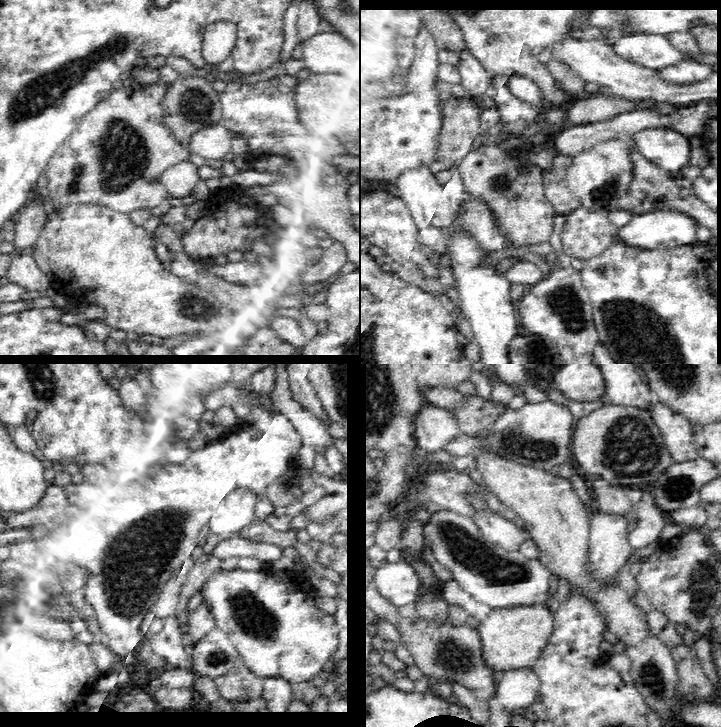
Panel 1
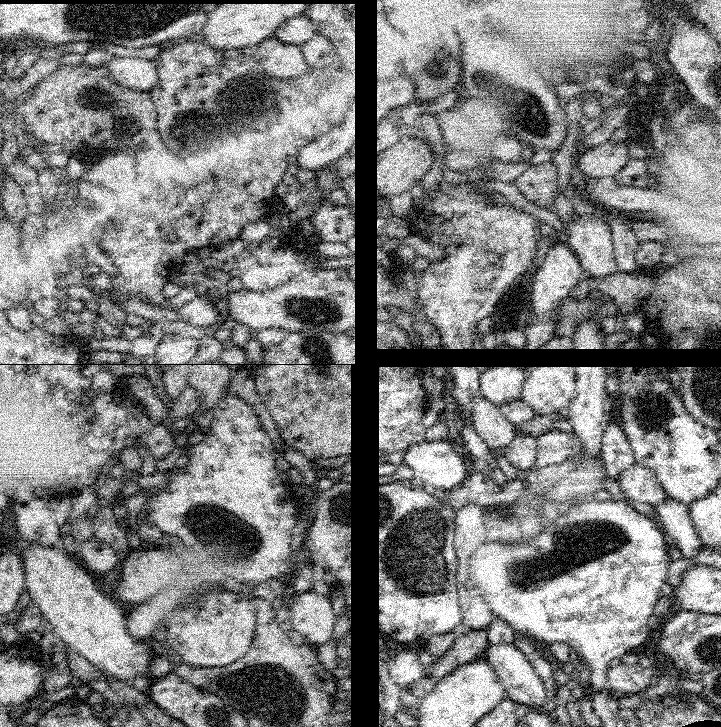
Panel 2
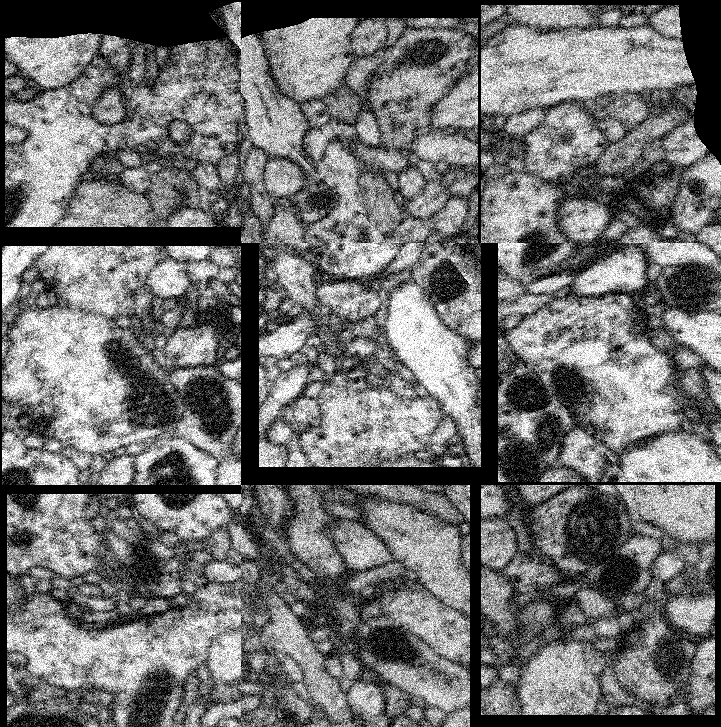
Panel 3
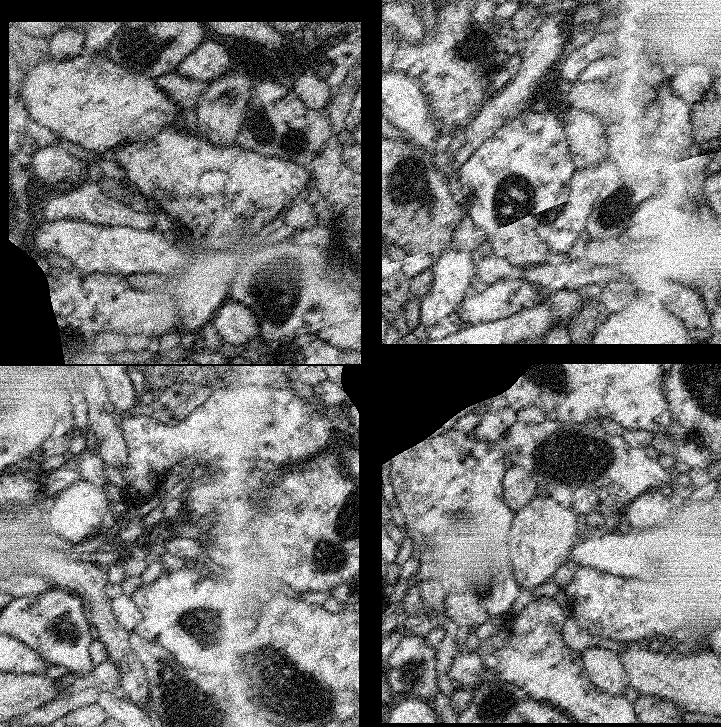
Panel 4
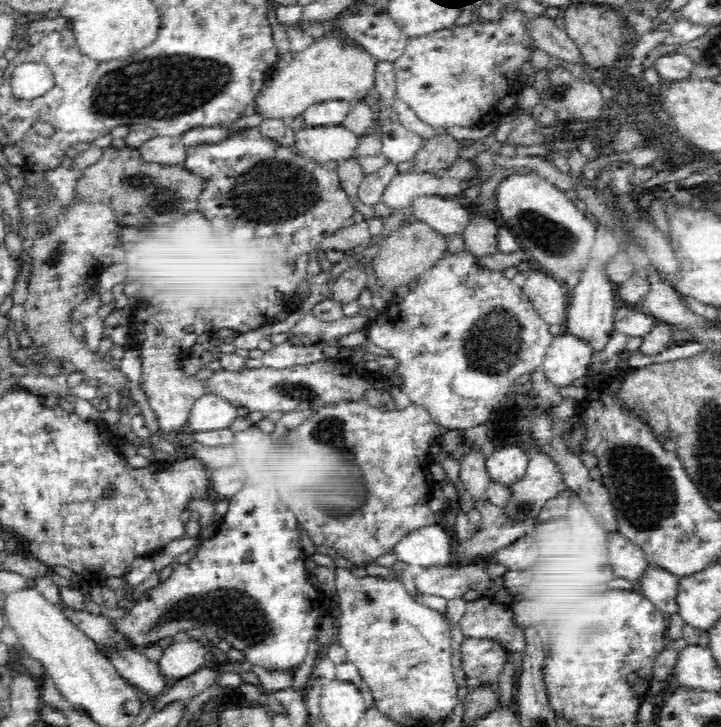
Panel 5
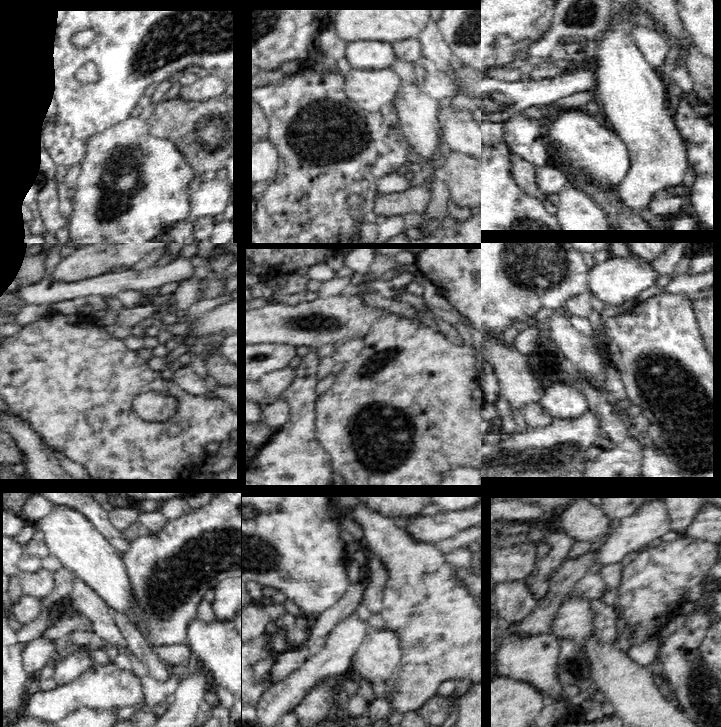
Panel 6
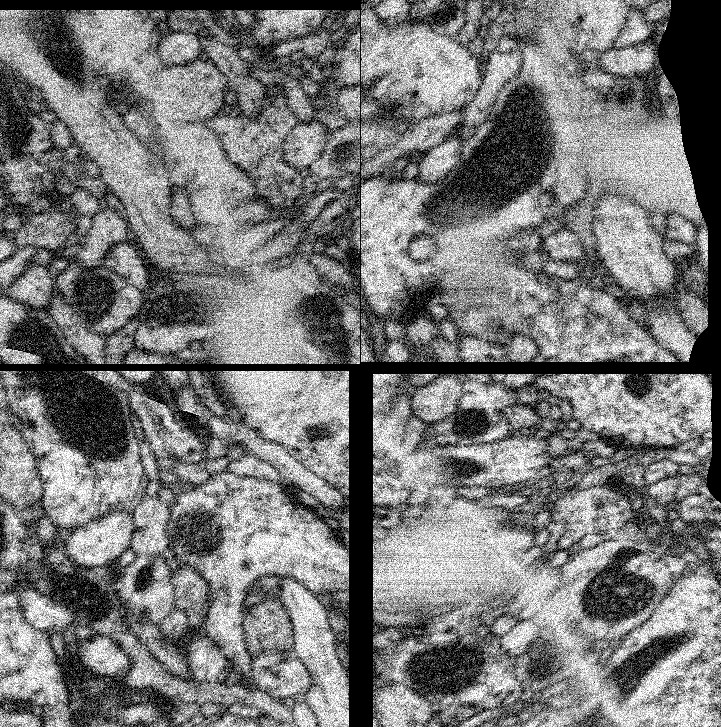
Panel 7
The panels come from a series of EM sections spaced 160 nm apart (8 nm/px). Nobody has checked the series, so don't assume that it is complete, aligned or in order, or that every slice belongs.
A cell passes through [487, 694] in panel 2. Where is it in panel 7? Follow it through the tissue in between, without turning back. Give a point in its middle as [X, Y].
[194, 93]

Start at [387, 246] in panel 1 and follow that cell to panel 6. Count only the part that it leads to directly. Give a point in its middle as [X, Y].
[494, 255]

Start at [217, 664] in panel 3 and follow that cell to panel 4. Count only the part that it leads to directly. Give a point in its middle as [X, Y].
[78, 509]

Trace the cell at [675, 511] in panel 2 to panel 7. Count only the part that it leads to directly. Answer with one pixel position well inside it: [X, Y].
[34, 289]

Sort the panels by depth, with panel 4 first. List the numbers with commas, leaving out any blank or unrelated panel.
4, 3, 1, 7, 6, 5, 2

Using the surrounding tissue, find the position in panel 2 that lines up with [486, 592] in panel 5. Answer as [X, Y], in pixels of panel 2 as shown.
[488, 504]

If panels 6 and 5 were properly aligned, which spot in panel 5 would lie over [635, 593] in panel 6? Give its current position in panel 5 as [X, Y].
[591, 652]

